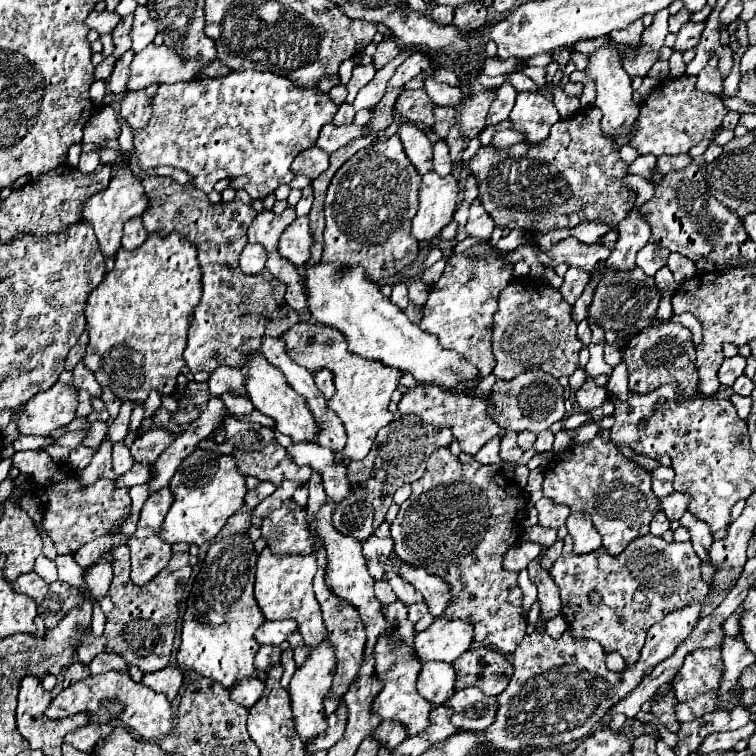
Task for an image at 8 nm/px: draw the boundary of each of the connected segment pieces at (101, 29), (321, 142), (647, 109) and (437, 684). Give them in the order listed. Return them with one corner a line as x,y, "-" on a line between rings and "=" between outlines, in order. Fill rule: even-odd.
91,11
85,19
89,29
95,29
99,35
107,35
115,29
115,25
121,21
121,17
115,11
=
325,125
315,141
315,147
319,147
325,153
333,153
339,147
347,145
349,141
361,137
365,133
363,125
343,125
343,127
335,127
335,125
=
695,77
667,79
653,89
647,101
641,105
641,115
635,121
635,131
631,133
629,145
643,155
677,155
687,153
693,145
709,139
719,127
727,113
721,99
713,93
701,93
695,89
=
443,661
423,663
421,673
417,677
419,693
435,705
443,705
449,699
449,693
453,693
453,683
455,683
455,671
449,663

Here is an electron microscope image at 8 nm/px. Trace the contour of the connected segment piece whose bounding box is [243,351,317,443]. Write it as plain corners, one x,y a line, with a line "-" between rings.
261,351
257,353
251,353
249,357
243,359
245,361
245,369
247,369
247,375
245,375
245,387
247,387
247,395
251,399
251,403
255,405
257,411
261,411
263,415
267,417
273,417
277,421
277,431
289,435
295,443
299,441
313,441
315,435
317,435
317,427
315,427
315,421
305,405
305,399
297,393
293,393
291,385
285,381
283,373
273,367

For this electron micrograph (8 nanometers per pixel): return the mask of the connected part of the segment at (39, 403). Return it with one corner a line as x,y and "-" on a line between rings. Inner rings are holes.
55,383
49,391
37,393
17,419
23,435
53,435
59,427
75,419
77,391
69,385

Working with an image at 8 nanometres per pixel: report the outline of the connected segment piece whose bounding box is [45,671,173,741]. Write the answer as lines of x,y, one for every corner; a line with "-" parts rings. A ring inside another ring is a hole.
109,671
97,677
87,677
85,681
73,683
71,687
63,689
51,705
45,709
45,715
49,719
63,719
69,715
87,713
99,723
107,723
111,727
125,727
133,729
143,739
159,739
161,735
169,733
173,727
173,715
171,715
171,703
167,701
165,693
157,693
143,683
131,681
127,673
121,671

